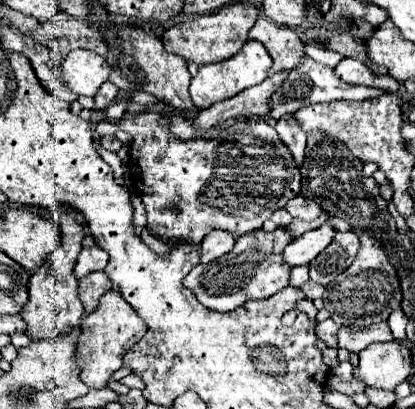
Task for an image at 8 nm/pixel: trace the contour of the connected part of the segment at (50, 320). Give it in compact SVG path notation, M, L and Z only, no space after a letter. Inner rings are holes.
M65 211L63 217L67 221L61 221L61 245L53 253L49 253L49 257L45 257L41 269L31 273L29 279L29 303L25 305L21 317L27 321L27 335L33 339L51 339L69 333L73 327L81 325L81 319L85 317L83 305L79 301L79 281L73 273L85 229L83 223L75 219L75 211Z

